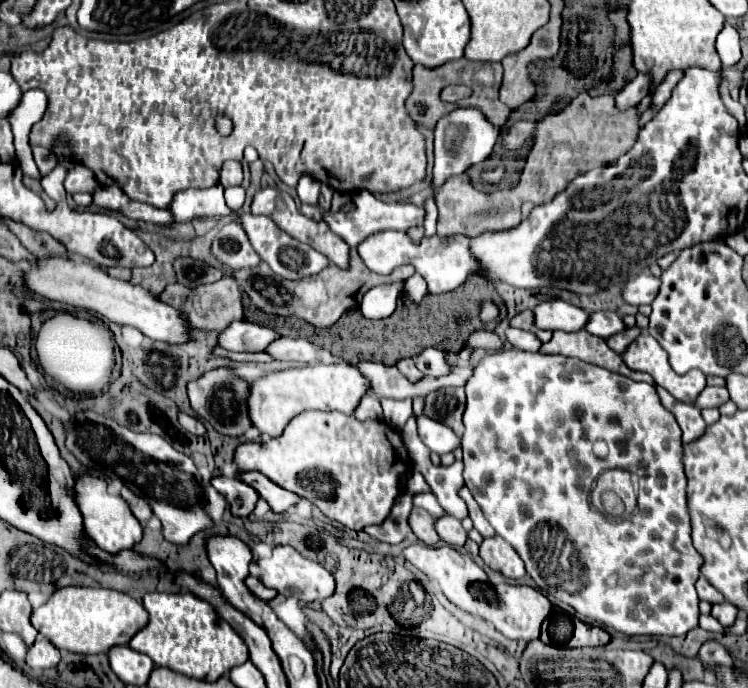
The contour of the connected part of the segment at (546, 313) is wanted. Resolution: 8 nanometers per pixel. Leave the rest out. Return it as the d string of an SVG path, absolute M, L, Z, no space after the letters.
M546 300L534 308L534 326L542 330L578 332L586 326L588 312L564 300Z

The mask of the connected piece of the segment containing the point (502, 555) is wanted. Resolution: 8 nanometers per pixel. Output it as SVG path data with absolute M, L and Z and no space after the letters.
M500 536L486 538L480 544L480 558L484 560L484 564L488 568L504 574L506 578L520 580L526 574L524 562L516 554L516 550L512 546L508 546L508 542L502 540Z

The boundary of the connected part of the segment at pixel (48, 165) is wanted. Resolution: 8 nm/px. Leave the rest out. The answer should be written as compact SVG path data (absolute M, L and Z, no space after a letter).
M34 146L32 152L34 152L34 160L36 160L36 166L38 166L42 178L44 178L48 172L52 172L52 168L56 168L58 160L56 160L56 154L54 154L52 150L46 150L46 148L38 148L38 146Z

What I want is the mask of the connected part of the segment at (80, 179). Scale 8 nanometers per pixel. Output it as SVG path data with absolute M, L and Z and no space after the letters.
M76 166L68 172L66 180L64 180L64 188L68 194L76 194L76 192L94 192L98 186L94 174L90 168L84 166Z

